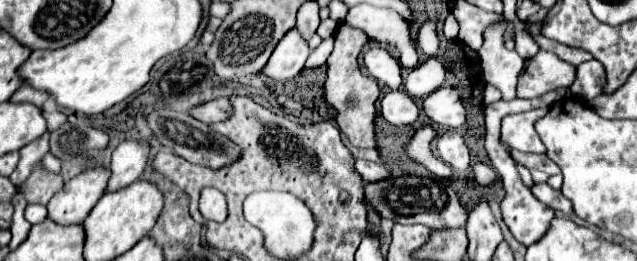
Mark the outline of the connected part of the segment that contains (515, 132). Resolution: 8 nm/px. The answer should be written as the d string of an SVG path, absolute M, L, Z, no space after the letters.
M541 108L507 115L501 125L501 139L511 149L529 149L533 153L545 153L543 143L535 131L535 121L541 119L547 111L548 108Z

